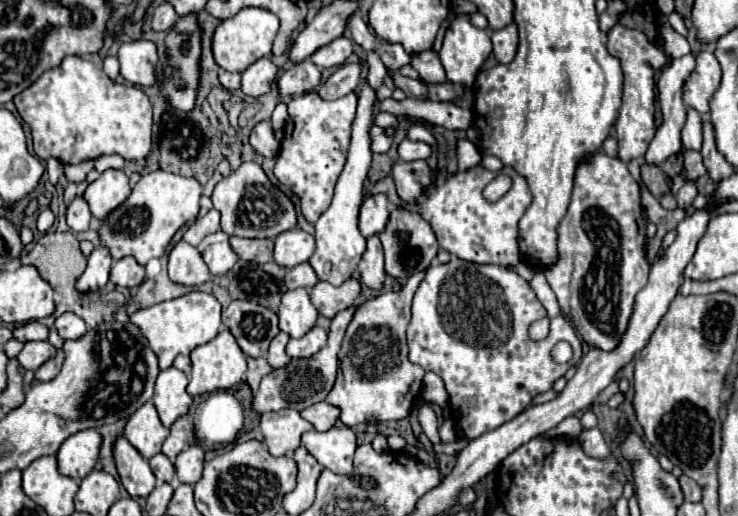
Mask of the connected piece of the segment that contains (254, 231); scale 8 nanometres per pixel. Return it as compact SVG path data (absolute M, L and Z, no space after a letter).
M254 161L242 163L214 187L214 207L222 213L222 231L226 235L274 239L282 231L296 225L294 205L278 187L270 183L262 167Z

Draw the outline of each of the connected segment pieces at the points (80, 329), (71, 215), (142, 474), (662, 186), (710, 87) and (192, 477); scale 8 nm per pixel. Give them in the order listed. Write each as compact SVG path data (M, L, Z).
M64 313L56 319L56 329L62 339L80 339L86 333L84 321L74 313Z
M76 197L66 211L66 219L68 219L68 227L72 233L82 233L90 227L92 215L88 209L88 203L84 201L84 197Z
M118 435L112 447L114 461L118 467L118 475L122 485L132 497L148 497L154 489L154 473L148 461L138 453L134 445L124 435Z
M648 163L642 165L642 181L644 185L648 187L648 191L654 195L654 197L662 197L670 191L670 185L668 185L668 179L664 175L664 171L660 167L652 167Z
M710 51L696 55L696 69L684 83L684 103L694 107L704 117L708 115L708 101L720 85L720 63Z
M190 445L186 447L178 457L176 457L176 477L180 483L194 485L202 477L202 467L204 467L204 451L200 445Z

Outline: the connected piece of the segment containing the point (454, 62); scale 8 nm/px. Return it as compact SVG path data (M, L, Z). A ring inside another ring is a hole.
M468 15L450 17L450 27L444 35L440 59L448 81L472 87L480 65L492 53L492 43L484 29L476 29L466 19Z

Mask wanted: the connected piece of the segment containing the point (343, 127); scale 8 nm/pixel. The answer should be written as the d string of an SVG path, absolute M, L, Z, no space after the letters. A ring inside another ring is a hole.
M310 91L300 97L294 97L288 103L290 119L284 127L284 139L280 143L280 153L276 157L274 175L300 199L300 211L308 223L316 223L332 201L336 179L340 177L348 157L356 107L358 107L356 91L336 101L324 101L316 91Z

